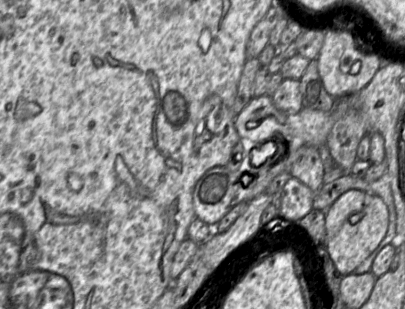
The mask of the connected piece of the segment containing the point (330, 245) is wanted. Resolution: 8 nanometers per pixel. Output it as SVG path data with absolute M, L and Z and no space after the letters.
M348 190L327 210L325 249L342 276L353 273L379 246L386 235L389 213L384 201L375 193Z

